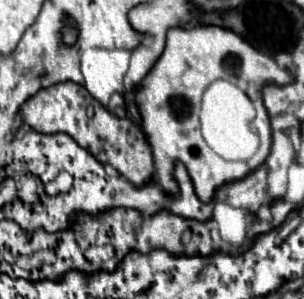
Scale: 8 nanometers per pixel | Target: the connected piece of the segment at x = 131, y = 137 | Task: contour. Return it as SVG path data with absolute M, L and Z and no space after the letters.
M61 82L61 84L53 84L49 88L41 88L35 96L31 96L31 98L27 98L23 102L23 106L19 108L19 116L21 116L21 122L27 124L35 132L41 132L41 134L65 132L65 134L69 134L81 148L85 148L101 164L113 166L133 186L145 186L145 184L149 184L149 182L155 180L155 164L153 164L151 148L147 148L147 140L145 140L143 130L139 128L139 124L131 122L129 118L117 118L105 106L101 106L83 86L79 86L75 82Z

